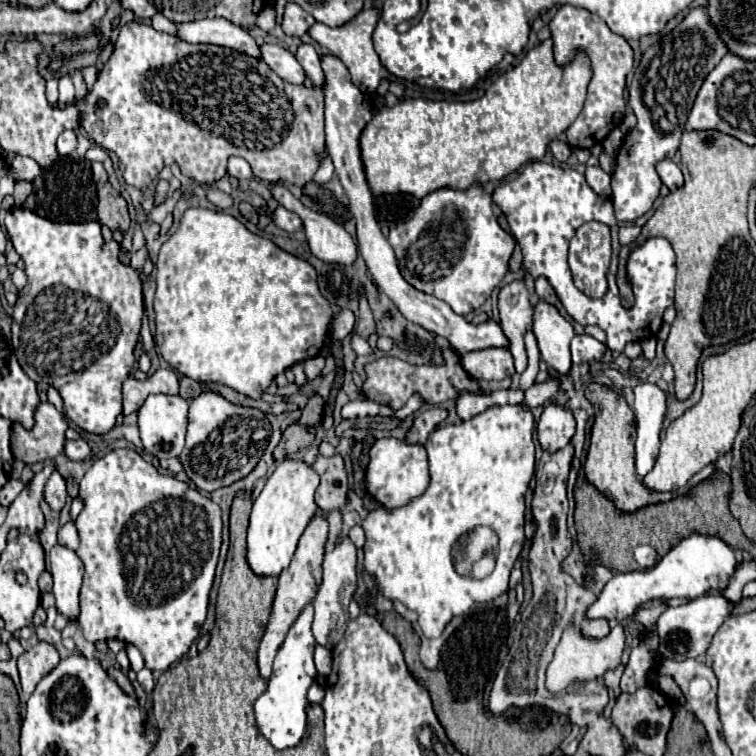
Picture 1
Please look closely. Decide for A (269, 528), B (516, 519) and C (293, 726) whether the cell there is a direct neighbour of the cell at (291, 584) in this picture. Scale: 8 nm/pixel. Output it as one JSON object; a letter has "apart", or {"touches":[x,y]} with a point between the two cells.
{"A":{"touches":[296,546]},"B":"apart","C":{"touches":[285,638]}}

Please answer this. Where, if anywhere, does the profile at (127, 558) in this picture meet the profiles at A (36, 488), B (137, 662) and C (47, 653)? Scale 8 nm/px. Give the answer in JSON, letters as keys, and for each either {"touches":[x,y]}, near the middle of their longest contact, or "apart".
{"A":"apart","B":{"touches":[139,652]},"C":"apart"}

